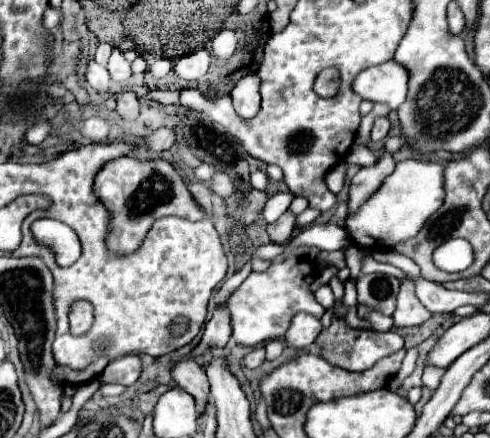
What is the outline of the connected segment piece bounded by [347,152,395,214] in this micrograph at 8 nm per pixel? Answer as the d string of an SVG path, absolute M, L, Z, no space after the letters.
M383 152L377 160L375 166L369 166L369 168L361 168L353 180L351 180L351 186L349 186L349 204L347 204L347 212L351 214L353 210L357 210L359 206L363 206L369 196L381 186L381 182L385 180L385 176L389 176L395 168L395 162L393 162L393 156L391 152Z

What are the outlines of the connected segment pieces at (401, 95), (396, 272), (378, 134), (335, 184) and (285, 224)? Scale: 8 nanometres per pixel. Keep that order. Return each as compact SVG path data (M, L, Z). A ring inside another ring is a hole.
M395 60L383 62L379 66L363 70L353 80L353 92L361 96L361 100L379 102L389 106L391 110L397 110L399 104L405 102L407 96L407 82L409 72L399 66Z
M367 256L363 259L361 272L367 273L379 273L395 276L399 280L405 280L405 274L399 268L392 266L390 264L377 262L372 256Z
M377 118L375 124L373 124L373 128L371 128L371 140L373 142L385 140L387 132L389 132L389 120L387 118Z
M341 162L325 175L327 187L334 194L338 194L342 190L346 178L346 172L347 164L346 162Z
M285 212L277 222L267 226L267 234L269 234L271 242L275 242L275 244L289 242L293 230L295 230L295 216L291 212Z

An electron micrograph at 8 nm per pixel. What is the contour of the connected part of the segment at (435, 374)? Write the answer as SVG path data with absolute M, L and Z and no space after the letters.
M425 366L425 372L423 372L423 384L429 388L429 390L435 390L441 382L441 376L445 374L447 368L435 368L435 366Z

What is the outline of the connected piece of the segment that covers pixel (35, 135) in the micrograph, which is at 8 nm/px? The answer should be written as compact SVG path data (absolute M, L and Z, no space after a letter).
M33 124L27 130L27 142L29 145L37 146L43 142L43 138L49 134L49 124Z

